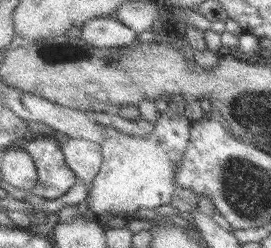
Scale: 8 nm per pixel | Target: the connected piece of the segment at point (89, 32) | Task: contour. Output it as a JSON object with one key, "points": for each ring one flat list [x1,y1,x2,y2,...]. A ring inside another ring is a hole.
{"points":[[114,17,88,21,78,32,88,45,98,49,128,47,138,39,138,33]]}

